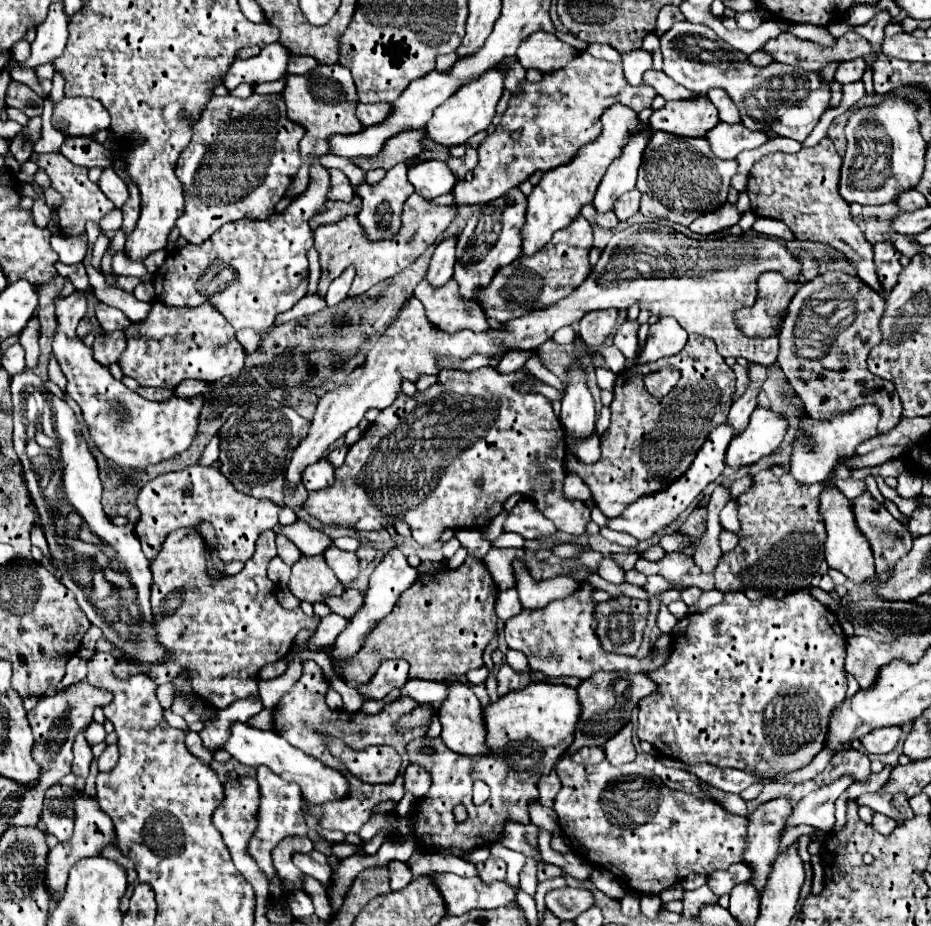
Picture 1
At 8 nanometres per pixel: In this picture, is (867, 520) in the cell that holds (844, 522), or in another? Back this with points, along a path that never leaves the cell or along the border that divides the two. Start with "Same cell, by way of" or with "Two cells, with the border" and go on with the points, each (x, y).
Two cells, with the border (851, 501), (858, 528), (861, 528), (862, 532), (865, 532), (866, 536), (870, 539), (875, 558), (876, 574)

